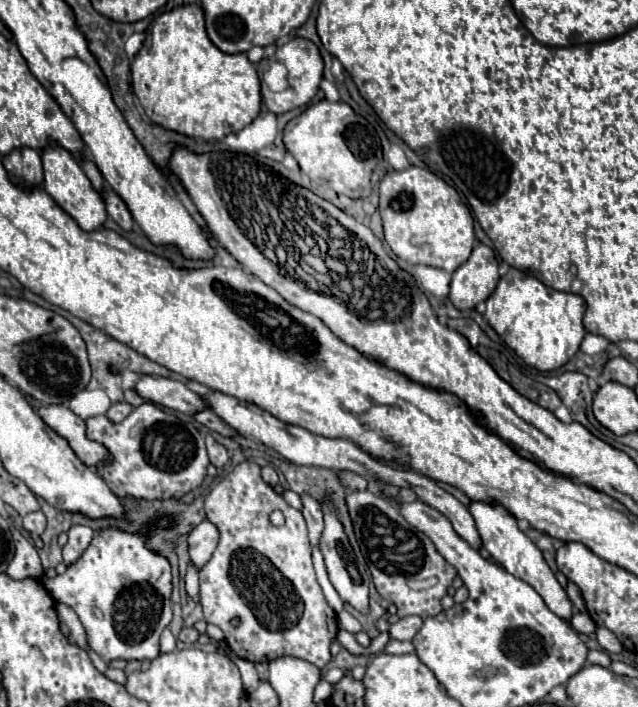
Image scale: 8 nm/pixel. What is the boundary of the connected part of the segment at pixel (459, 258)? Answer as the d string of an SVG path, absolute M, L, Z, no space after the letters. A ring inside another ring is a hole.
M409 166L399 172L387 172L379 184L379 212L387 244L409 264L425 264L453 272L472 252L473 216L457 190L431 170Z

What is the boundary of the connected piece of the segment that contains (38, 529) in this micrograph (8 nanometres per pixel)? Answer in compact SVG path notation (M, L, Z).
M37 510L37 512L23 516L23 528L29 534L43 534L45 532L45 514L41 510Z

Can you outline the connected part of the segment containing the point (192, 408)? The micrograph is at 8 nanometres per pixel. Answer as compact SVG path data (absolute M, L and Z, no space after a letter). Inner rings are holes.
M141 376L135 390L147 402L155 402L159 406L167 406L171 410L177 410L177 412L183 412L189 416L195 416L197 412L207 408L205 398L201 398L197 392L189 390L187 384L175 382L169 378Z

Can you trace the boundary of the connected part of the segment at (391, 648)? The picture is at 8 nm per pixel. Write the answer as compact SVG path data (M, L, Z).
M391 640L391 642L385 646L385 652L387 652L387 654L411 654L411 652L415 652L415 646L413 646L413 642Z

